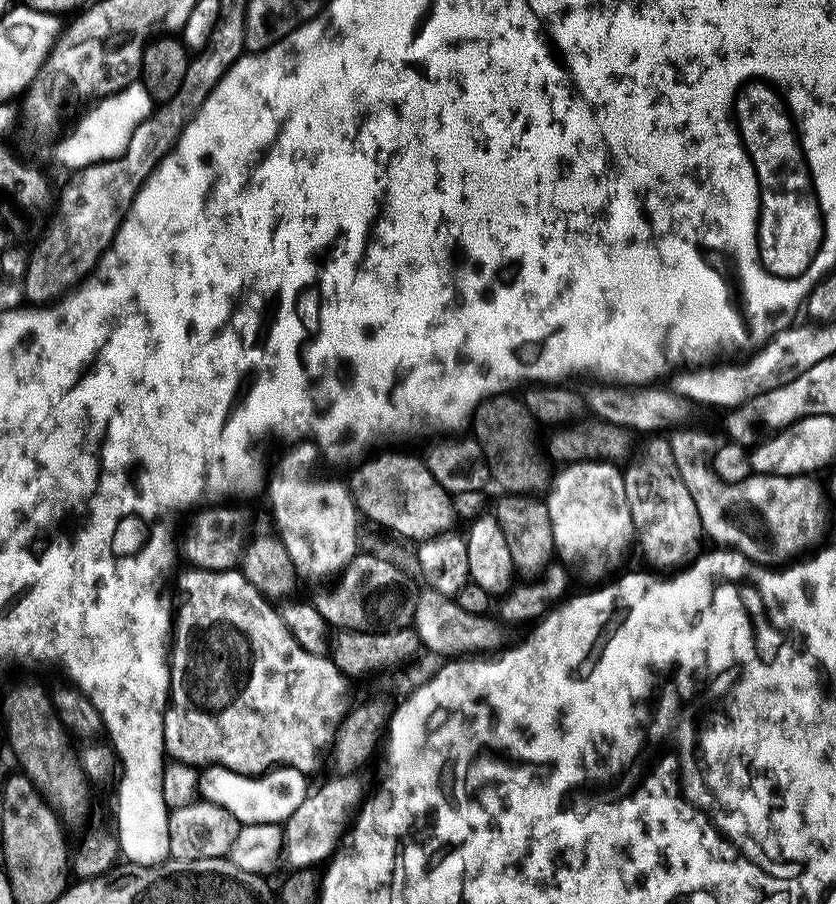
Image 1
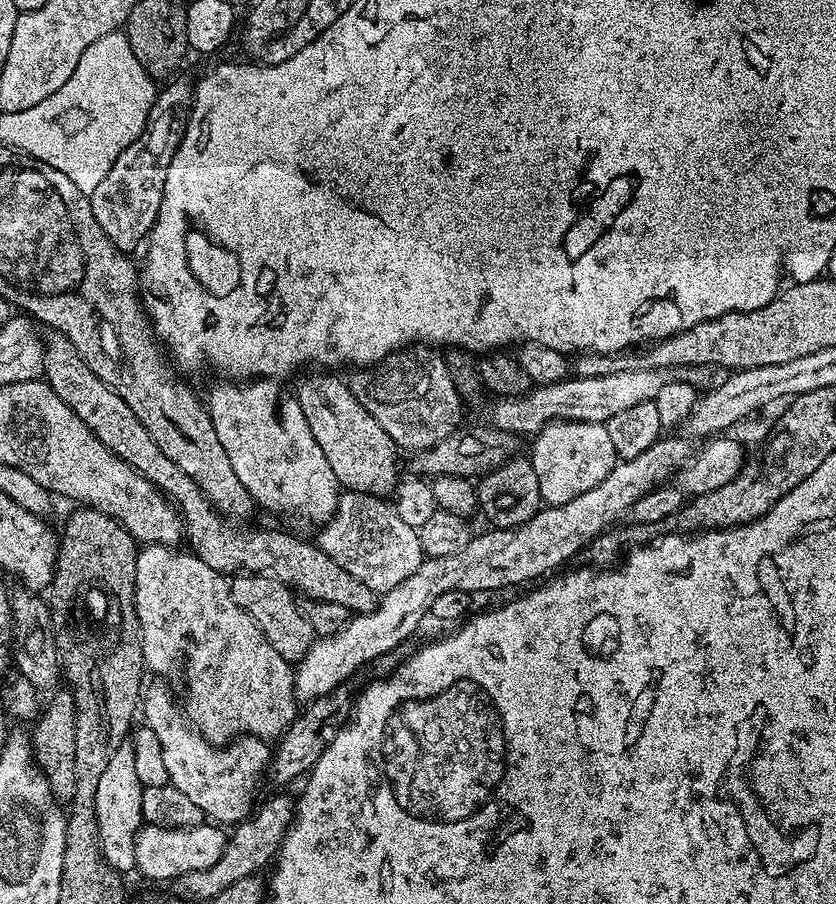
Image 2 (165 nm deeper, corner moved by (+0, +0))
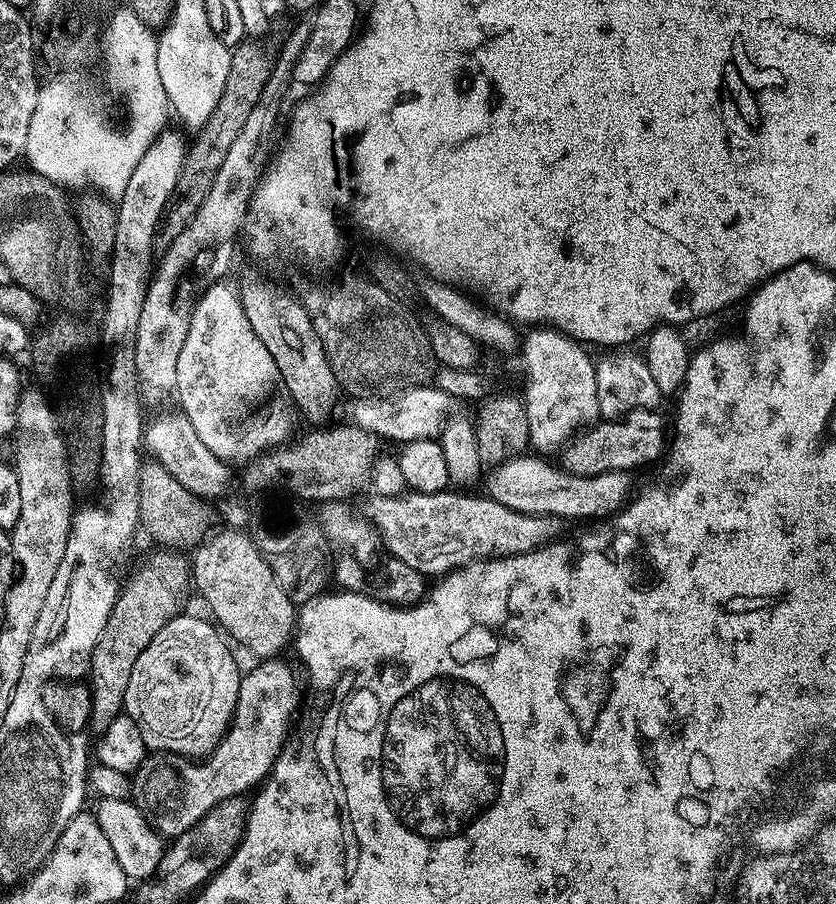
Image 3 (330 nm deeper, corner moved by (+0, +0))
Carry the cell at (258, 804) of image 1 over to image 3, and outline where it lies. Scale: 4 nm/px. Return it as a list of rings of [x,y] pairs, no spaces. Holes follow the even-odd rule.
[[[181,614],[166,622],[166,626],[154,634],[150,646],[138,654],[138,662],[134,662],[134,670],[130,670],[130,683],[126,685],[123,711],[138,722],[145,749],[173,752],[189,758],[206,758],[220,745],[220,739],[232,725],[242,668],[236,665],[228,649],[229,641],[221,635],[211,619],[199,620],[196,616],[188,615]]]

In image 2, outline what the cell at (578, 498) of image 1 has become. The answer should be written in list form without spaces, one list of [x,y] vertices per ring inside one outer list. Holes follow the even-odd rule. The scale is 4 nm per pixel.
[[[554,420],[535,433],[530,451],[534,474],[538,474],[538,490],[545,505],[565,504],[586,490],[594,490],[602,478],[614,470],[618,462],[614,442],[610,442],[607,424]]]

